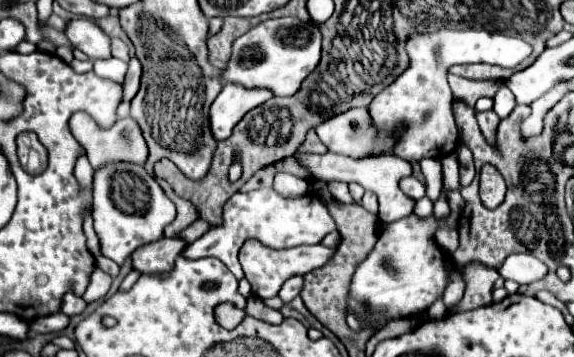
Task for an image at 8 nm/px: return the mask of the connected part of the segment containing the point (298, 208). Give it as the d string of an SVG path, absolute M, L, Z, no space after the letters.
M260 188L252 192L234 194L228 204L224 204L224 224L210 228L202 238L188 244L182 250L184 258L204 258L214 256L226 264L226 268L240 280L242 270L238 264L238 250L248 238L258 238L270 248L292 248L302 244L318 244L328 232L336 230L336 224L320 200L312 194L300 198L282 198L272 188Z

